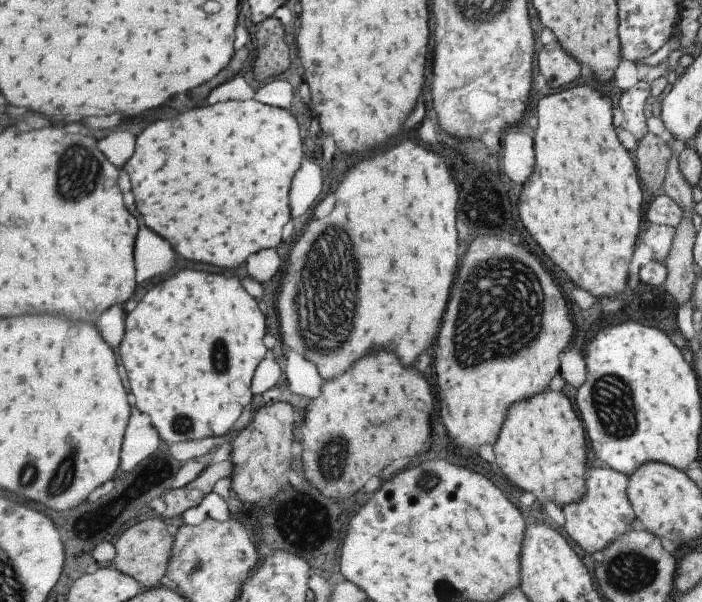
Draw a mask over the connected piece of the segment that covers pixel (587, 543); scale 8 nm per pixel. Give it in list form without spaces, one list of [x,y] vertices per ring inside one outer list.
[[[609,466],[606,468],[594,468],[587,482],[587,494],[584,499],[573,505],[565,505],[562,508],[562,512],[566,520],[564,530],[568,533],[568,536],[570,536],[583,550],[593,554],[593,552],[597,552],[597,550],[603,552],[612,543],[617,541],[618,538],[639,528],[639,522],[634,505],[630,501],[630,495],[628,494],[630,478],[627,475],[613,470]]]

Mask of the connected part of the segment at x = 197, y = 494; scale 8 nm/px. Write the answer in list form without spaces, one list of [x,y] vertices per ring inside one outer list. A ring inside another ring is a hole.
[[[229,459],[223,462],[211,462],[193,482],[187,486],[171,488],[163,494],[166,509],[163,518],[183,516],[184,512],[205,506],[208,497],[213,495],[213,486],[222,478],[231,478],[234,473],[234,462]]]

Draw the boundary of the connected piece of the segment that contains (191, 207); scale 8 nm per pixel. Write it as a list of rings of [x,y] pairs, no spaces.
[[[247,100],[247,102],[223,102],[223,104],[215,104],[209,108],[199,108],[199,110],[191,110],[187,114],[181,114],[175,120],[165,120],[165,122],[155,122],[151,124],[137,140],[137,152],[135,156],[124,166],[123,172],[127,172],[131,176],[133,182],[133,194],[137,198],[137,206],[139,212],[145,216],[145,222],[151,230],[155,230],[159,236],[167,238],[173,248],[187,260],[195,260],[195,262],[207,262],[207,264],[215,264],[221,268],[239,268],[241,264],[247,262],[247,258],[251,254],[257,254],[263,248],[277,248],[283,238],[283,228],[285,224],[291,220],[291,210],[289,210],[289,192],[291,192],[291,184],[295,174],[301,170],[301,160],[303,160],[303,136],[301,136],[301,126],[299,122],[281,108],[273,108],[255,100]]]

